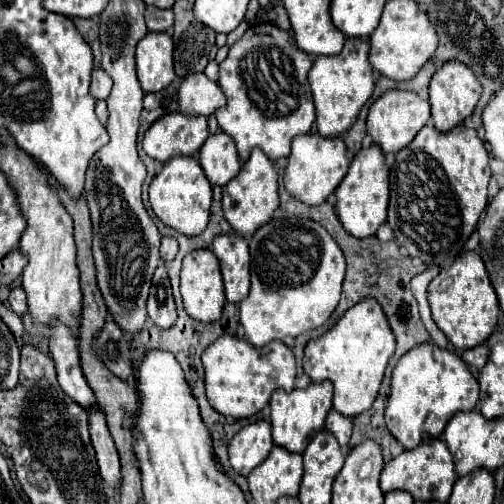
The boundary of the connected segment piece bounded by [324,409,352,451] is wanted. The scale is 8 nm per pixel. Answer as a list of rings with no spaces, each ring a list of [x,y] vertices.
[[[332,409],[328,413],[324,429],[328,429],[330,433],[336,435],[336,439],[338,439],[338,443],[340,443],[340,447],[344,451],[348,449],[348,441],[350,441],[350,435],[352,435],[352,419],[350,417],[344,417],[342,413],[338,413],[336,409]]]

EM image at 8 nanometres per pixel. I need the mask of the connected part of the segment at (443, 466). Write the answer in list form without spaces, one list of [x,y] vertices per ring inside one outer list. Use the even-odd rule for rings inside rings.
[[[430,435],[424,437],[424,441],[410,451],[402,451],[396,459],[392,459],[382,475],[380,475],[380,487],[384,493],[392,491],[392,489],[404,489],[408,493],[412,493],[412,497],[416,501],[442,501],[446,503],[448,497],[452,495],[452,487],[456,483],[458,475],[454,471],[454,463],[452,463],[452,455],[446,447],[446,443],[442,439],[434,439]]]

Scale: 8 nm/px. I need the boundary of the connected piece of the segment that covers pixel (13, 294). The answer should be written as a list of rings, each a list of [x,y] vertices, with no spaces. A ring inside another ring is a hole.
[[[14,287],[8,295],[8,303],[10,303],[10,309],[18,315],[18,317],[24,317],[26,315],[26,293],[22,287]]]

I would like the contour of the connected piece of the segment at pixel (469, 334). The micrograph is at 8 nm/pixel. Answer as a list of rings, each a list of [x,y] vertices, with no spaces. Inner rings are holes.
[[[462,253],[448,269],[442,269],[428,285],[428,301],[432,317],[456,349],[470,349],[484,343],[498,323],[498,297],[492,289],[488,271],[478,253]]]

